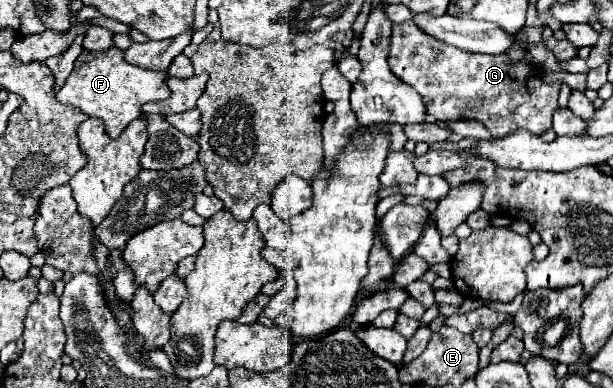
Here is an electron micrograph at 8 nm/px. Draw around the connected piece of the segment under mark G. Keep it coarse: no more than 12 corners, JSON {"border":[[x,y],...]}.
{"border":[[393,25],[389,67],[439,121],[551,129],[561,83],[527,59]]}

